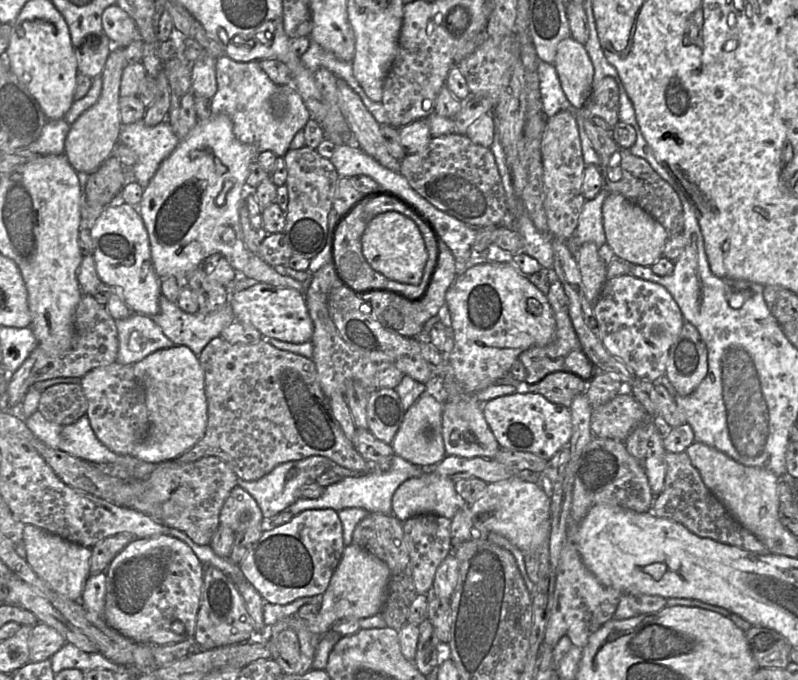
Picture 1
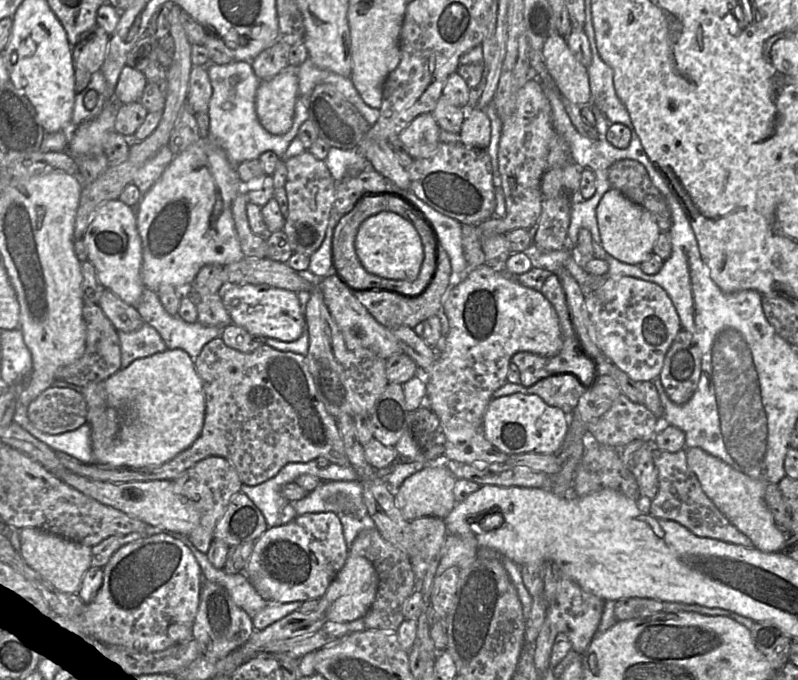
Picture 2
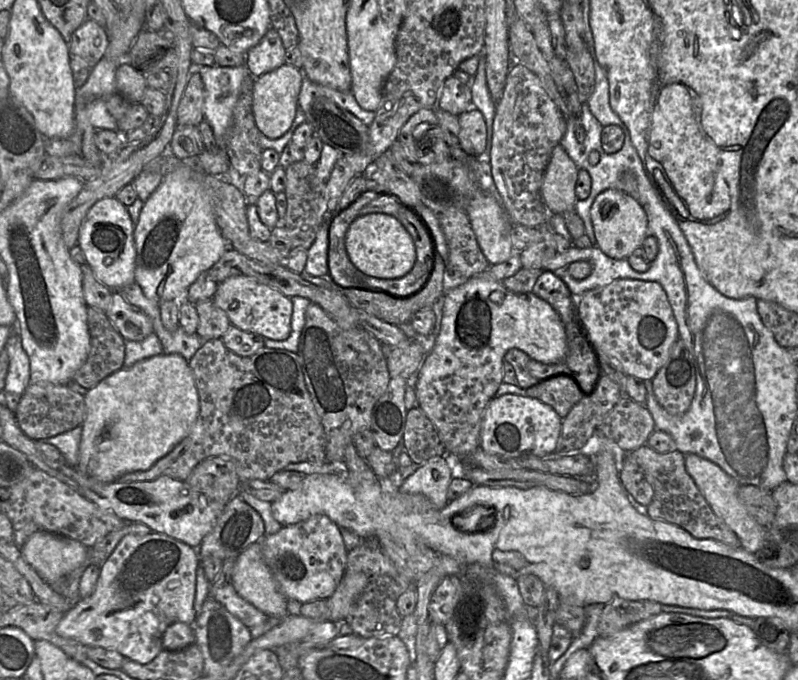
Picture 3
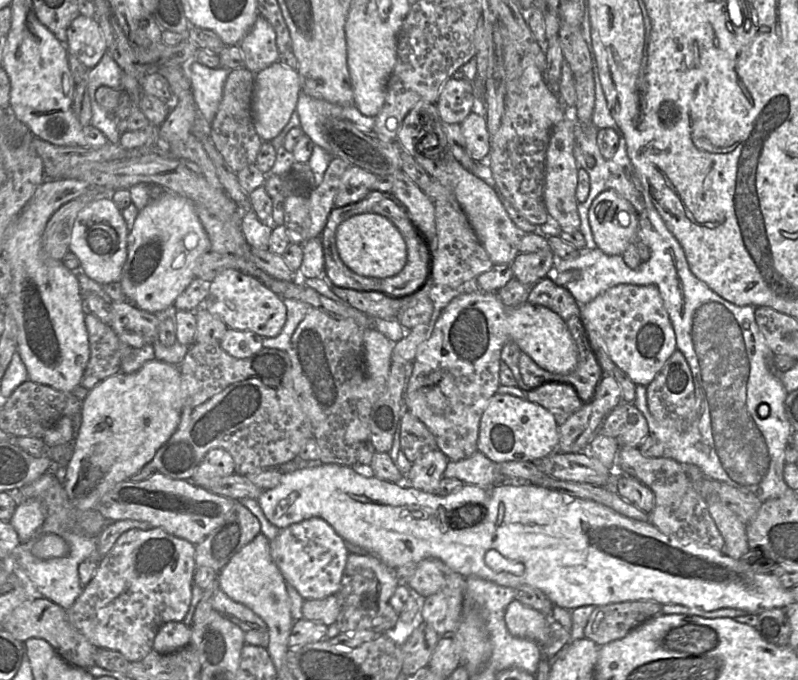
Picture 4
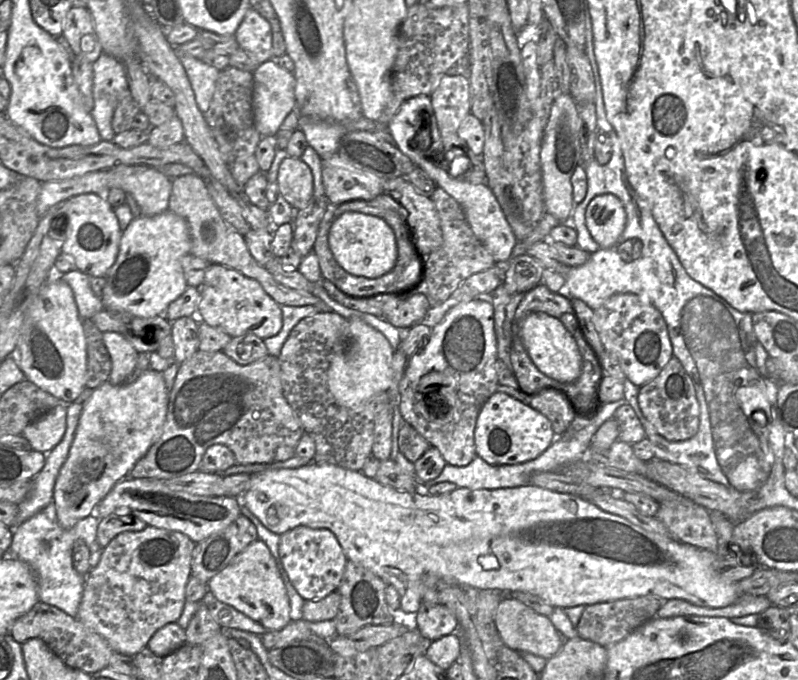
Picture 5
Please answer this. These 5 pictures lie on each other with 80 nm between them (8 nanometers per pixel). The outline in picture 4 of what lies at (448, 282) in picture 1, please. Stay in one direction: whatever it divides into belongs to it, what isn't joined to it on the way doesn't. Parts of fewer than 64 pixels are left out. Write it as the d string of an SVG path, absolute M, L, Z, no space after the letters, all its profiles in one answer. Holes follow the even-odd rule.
M430 279L422 291L402 299L390 298L370 291L341 288L333 284L331 284L331 289L346 304L366 314L369 318L394 320L401 309L414 306L419 299L429 297L433 285L433 281Z

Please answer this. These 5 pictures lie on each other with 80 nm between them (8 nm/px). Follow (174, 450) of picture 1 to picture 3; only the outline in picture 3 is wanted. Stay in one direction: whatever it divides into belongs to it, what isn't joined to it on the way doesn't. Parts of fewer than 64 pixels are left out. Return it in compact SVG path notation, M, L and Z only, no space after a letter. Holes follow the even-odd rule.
M160 354L147 359L138 361L129 368L121 368L108 377L104 378L96 386L91 388L84 396L85 400L85 418L82 423L82 435L79 445L79 461L75 468L94 479L109 483L118 480L121 476L131 472L145 471L153 466L159 459L167 455L173 448L179 444L191 431L199 414L199 395L197 392L193 373L189 362L179 354Z

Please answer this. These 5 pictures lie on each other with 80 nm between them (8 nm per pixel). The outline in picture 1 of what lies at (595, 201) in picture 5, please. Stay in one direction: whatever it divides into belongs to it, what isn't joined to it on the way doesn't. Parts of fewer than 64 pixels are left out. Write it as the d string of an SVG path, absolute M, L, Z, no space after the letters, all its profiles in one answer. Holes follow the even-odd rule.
M609 193L602 205L603 227L608 244L616 257L632 264L651 266L662 257L668 234L648 212L620 194Z

